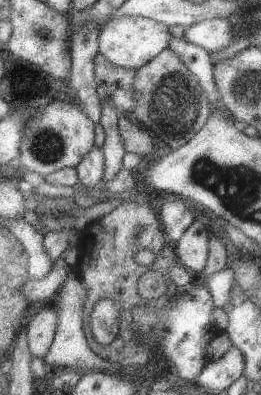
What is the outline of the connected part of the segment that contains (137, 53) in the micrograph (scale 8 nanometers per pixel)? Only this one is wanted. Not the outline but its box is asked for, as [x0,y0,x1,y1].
[101,16,172,70]

